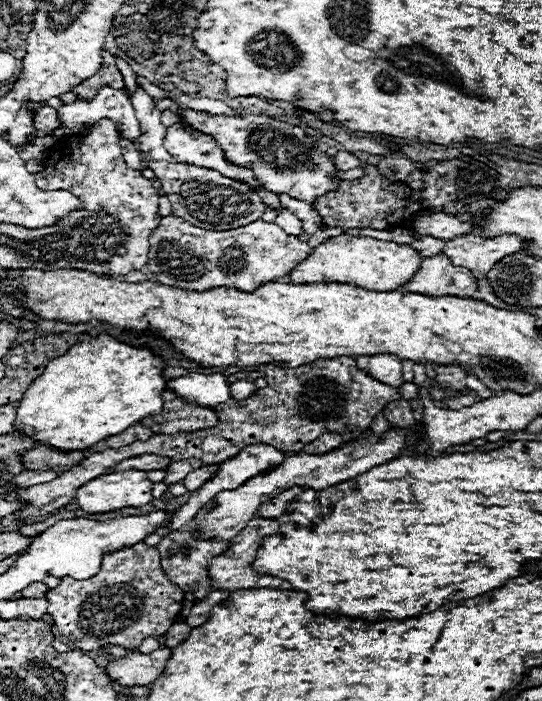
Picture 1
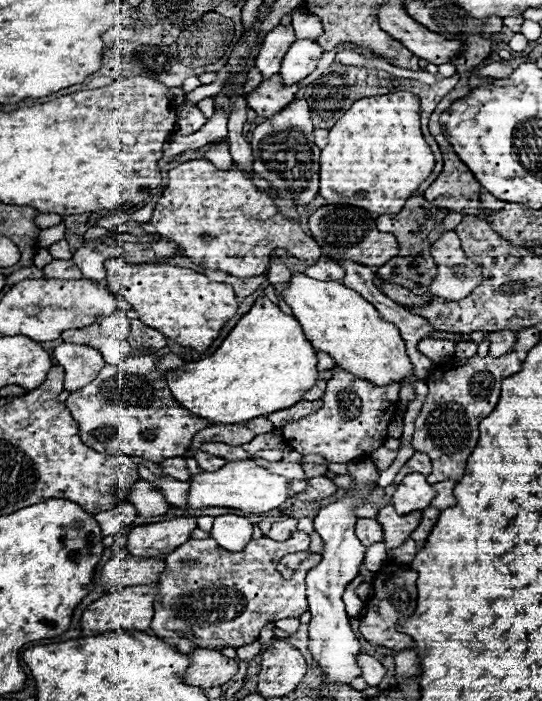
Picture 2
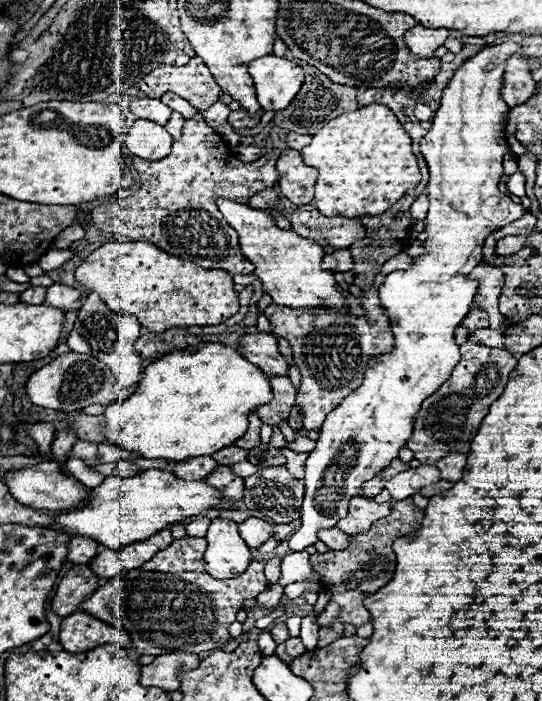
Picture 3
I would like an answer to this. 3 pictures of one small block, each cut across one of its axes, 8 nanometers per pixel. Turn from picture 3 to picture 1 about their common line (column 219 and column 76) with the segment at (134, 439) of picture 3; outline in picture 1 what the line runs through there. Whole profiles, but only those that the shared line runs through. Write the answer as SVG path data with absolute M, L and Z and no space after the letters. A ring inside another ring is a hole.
M100 334L98 338L74 344L64 356L50 360L42 376L38 376L34 384L30 384L26 396L22 396L22 400L18 402L14 426L34 442L50 448L62 448L62 452L92 448L100 440L116 436L138 420L162 412L162 390L168 382L166 378L162 378L164 366L166 364L162 362L162 358L154 356L150 350L122 344L108 334Z

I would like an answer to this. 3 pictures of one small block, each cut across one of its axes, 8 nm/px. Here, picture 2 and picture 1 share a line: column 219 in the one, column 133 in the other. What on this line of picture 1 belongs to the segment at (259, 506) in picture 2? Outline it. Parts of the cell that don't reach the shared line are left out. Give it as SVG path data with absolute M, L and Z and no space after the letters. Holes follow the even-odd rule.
M140 470L102 474L76 492L76 504L86 514L104 514L126 506L138 508L152 500L152 482Z

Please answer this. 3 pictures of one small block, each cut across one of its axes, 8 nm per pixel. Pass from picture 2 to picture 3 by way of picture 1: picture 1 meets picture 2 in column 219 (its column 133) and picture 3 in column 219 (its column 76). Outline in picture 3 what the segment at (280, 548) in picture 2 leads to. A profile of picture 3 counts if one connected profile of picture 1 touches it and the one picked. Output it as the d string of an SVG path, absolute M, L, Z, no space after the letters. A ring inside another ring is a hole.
M186 536L174 540L166 550L160 550L140 568L104 582L86 602L80 604L80 610L130 632L134 644L132 650L138 656L218 650L230 640L228 626L244 608L244 600L256 598L260 592L268 590L270 584L262 560L254 560L248 570L234 580L214 580L204 570L204 552L206 538Z

